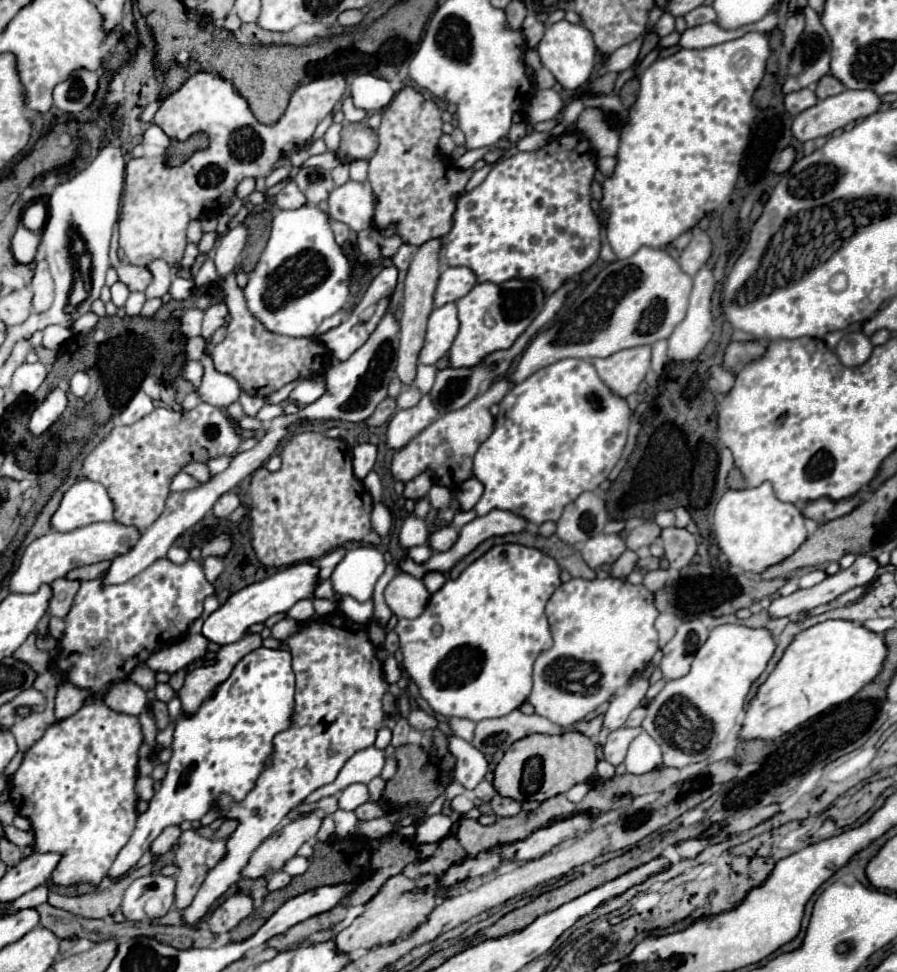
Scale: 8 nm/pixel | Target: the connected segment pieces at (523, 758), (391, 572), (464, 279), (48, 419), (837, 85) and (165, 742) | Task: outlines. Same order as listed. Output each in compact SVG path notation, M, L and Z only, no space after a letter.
M581 733L529 735L509 747L495 767L493 787L499 795L515 801L545 801L569 791L573 785L589 781L597 765L597 745Z
M387 565L387 569L385 569L385 575L377 581L377 585L375 585L375 593L373 593L373 619L381 625L381 627L385 627L387 625L387 621L391 619L391 615L393 615L393 611L387 607L387 603L385 603L385 599L383 599L383 591L385 591L385 587L387 587L387 583L391 581L395 577L395 565Z
M449 267L437 285L435 291L435 305L445 305L461 299L471 291L471 287L477 283L475 273L469 267Z
M55 387L47 395L47 399L33 411L33 415L29 419L29 431L33 435L45 433L57 421L57 417L65 411L65 407L67 407L67 395L63 389Z
M825 75L825 77L821 77L821 81L817 83L817 89L815 89L815 93L817 93L819 99L837 95L837 93L841 93L841 91L845 91L845 85L843 85L839 79L835 79L833 75Z
M175 720L170 722L166 729L158 732L156 742L164 748L169 748L172 744L174 730Z

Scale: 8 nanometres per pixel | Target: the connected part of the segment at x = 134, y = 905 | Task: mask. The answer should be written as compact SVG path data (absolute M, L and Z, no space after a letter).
M151 873L135 879L125 891L121 913L127 921L151 921L163 917L175 903L175 879Z

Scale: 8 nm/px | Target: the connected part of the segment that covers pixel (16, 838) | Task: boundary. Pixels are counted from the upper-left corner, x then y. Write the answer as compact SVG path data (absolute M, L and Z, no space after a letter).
M5 825L5 827L3 827L3 835L5 835L5 839L9 839L11 843L15 843L15 845L21 847L21 849L25 849L27 845L33 845L33 843L35 843L33 831L25 833L25 831L19 831L19 829L13 827L13 825Z

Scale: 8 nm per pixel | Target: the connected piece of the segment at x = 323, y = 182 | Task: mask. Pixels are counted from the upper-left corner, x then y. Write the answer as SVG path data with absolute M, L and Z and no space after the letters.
M319 167L299 169L295 183L303 191L307 201L311 201L313 205L325 201L329 197L329 193L335 189L331 173L325 171L325 169L319 169Z

